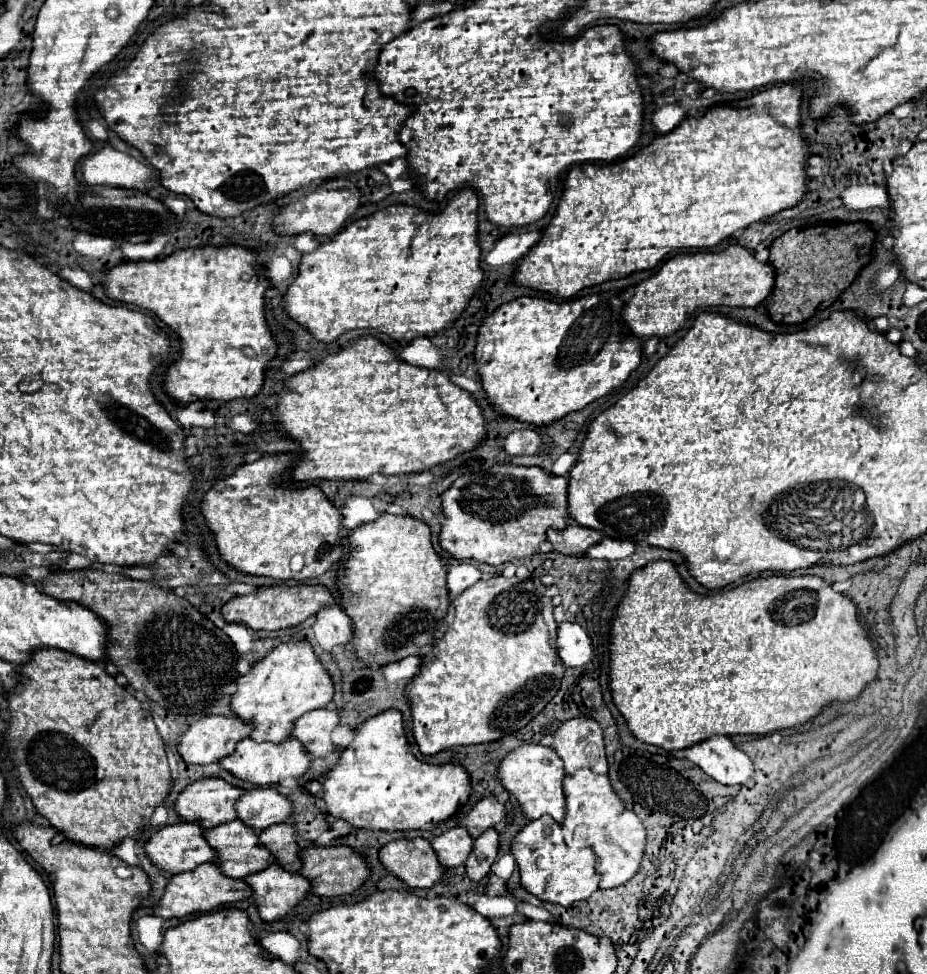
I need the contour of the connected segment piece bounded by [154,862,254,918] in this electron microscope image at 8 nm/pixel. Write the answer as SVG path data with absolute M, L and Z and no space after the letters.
M208 862L208 864L200 864L196 870L190 872L182 872L170 878L166 892L162 896L162 900L158 902L154 914L162 916L162 918L184 918L190 916L194 912L210 912L218 906L226 906L226 904L234 904L240 900L248 900L252 898L254 892L252 888L246 884L246 880L236 880L236 878L228 878L218 864Z

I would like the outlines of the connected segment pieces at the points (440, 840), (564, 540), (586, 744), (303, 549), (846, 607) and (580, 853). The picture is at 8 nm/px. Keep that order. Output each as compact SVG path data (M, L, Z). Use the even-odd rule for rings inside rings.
M456 826L432 838L430 844L436 850L440 864L444 864L446 868L452 868L452 866L462 866L468 860L468 854L474 848L474 838L468 834L466 828Z
M570 524L564 530L550 530L546 532L546 536L548 542L552 542L554 550L562 554L584 554L590 546L598 544L604 538L602 532L578 524Z
M592 718L566 720L552 742L558 756L564 760L566 774L574 774L582 768L590 768L598 774L608 774L608 758L604 746L604 734Z
M282 452L244 464L202 500L202 512L216 534L220 556L240 572L276 580L304 580L344 562L346 546L340 536L344 516L340 506L328 500L318 486L290 490L280 484L294 458L294 452Z
M650 562L646 568L640 568L630 576L630 586L620 602L614 622L612 622L612 646L610 646L610 690L618 710L624 714L632 734L646 742L660 746L664 750L684 750L706 738L724 734L772 734L776 730L786 730L802 726L808 720L822 714L822 710L832 702L850 702L856 700L862 690L872 684L878 676L878 648L872 636L866 632L864 622L860 620L856 602L846 594L834 592L828 582L818 576L770 576L758 578L736 588L726 588L714 594L696 594L682 580L678 566L672 562Z
M542 816L538 820L528 822L524 830L514 838L512 854L520 866L522 886L540 900L554 902L560 906L570 906L572 902L590 898L600 888L598 886L600 876L596 870L598 858L594 850L590 846L580 850L570 850L564 842L562 826L550 816Z

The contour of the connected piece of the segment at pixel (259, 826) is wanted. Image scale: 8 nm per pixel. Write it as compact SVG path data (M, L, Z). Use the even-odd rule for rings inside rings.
M258 788L240 796L236 804L238 818L254 830L266 830L272 824L288 822L292 818L292 802L274 788Z

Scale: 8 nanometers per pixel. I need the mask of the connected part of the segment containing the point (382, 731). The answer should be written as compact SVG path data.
M384 710L378 716L372 716L362 726L356 728L352 744L342 752L338 764L320 778L324 784L324 804L326 812L344 818L354 828L366 830L432 830L436 824L448 820L460 806L470 798L470 774L460 764L428 764L414 756L408 738L404 734L402 712Z

